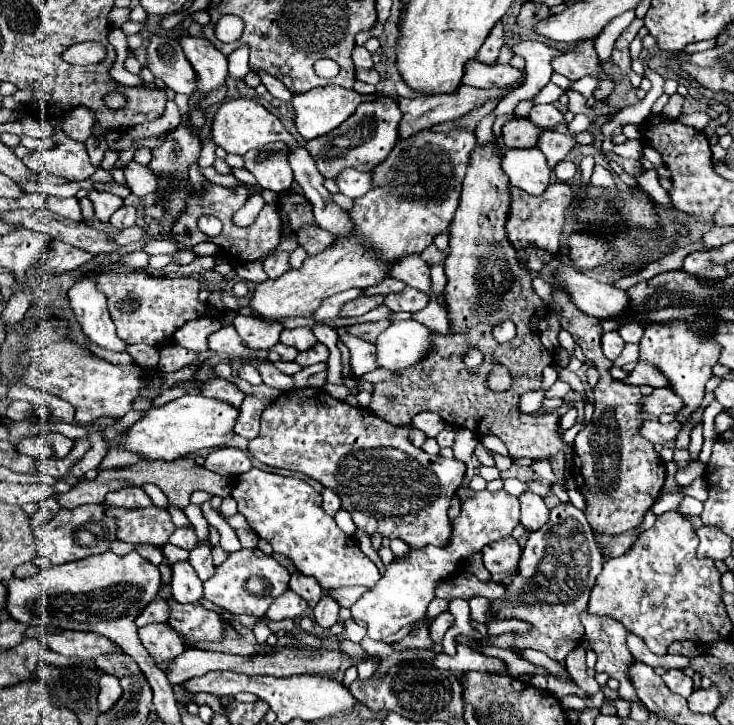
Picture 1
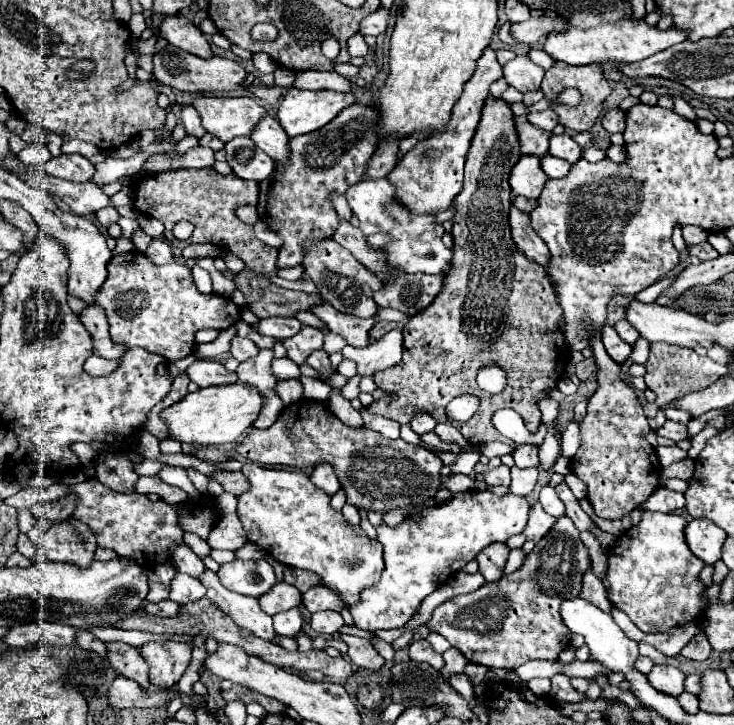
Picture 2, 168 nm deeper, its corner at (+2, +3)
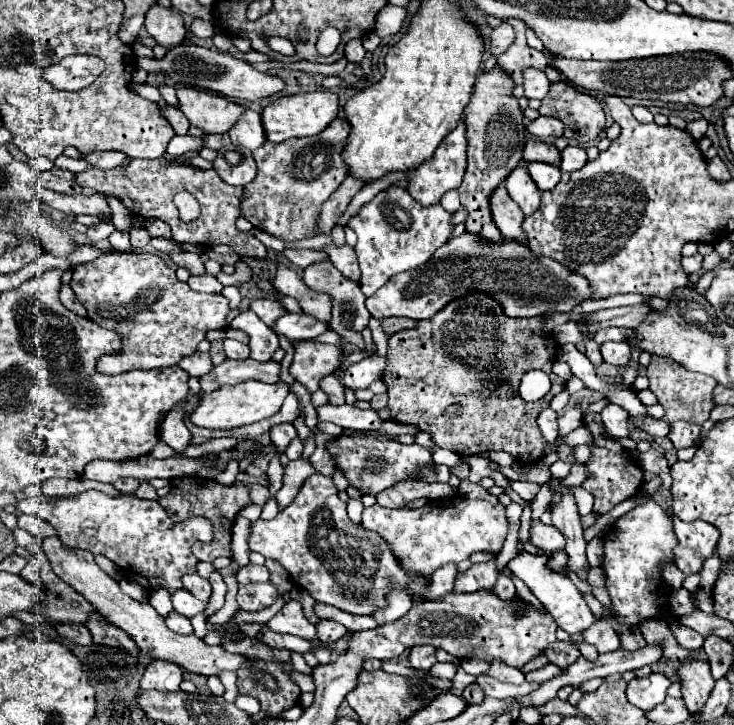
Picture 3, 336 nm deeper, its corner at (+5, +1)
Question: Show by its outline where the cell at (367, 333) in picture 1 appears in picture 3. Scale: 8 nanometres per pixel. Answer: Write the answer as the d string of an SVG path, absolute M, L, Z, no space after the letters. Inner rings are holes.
M388 317L386 321L382 321L382 327L386 331L386 335L394 335L402 329L410 329L410 327L416 327L416 321L414 319L408 319L408 317Z

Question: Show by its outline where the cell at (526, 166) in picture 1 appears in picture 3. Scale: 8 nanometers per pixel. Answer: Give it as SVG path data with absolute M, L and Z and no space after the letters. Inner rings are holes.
M516 167L504 183L510 199L522 209L524 215L532 215L538 209L542 191L534 185L532 177L528 177L526 167Z

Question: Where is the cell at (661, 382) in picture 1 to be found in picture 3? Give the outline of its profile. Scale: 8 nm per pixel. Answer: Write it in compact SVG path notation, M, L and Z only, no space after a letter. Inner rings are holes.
M652 357L652 363L648 365L646 375L650 379L650 391L658 397L658 403L666 409L664 421L672 423L682 419L682 421L702 425L710 417L710 411L714 409L712 391L718 385L718 381L714 381L712 377L706 377L702 373L690 373L682 369L678 363L664 357Z

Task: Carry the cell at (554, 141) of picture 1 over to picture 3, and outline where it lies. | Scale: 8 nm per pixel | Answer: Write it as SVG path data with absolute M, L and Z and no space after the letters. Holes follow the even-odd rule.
M566 147L562 149L562 171L578 171L586 165L588 157L582 147Z

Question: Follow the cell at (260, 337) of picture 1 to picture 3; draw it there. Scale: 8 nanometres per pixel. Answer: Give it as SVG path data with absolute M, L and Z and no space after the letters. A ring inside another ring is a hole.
M284 313L276 321L274 331L286 335L290 341L304 341L304 339L314 339L320 333L328 331L328 325L308 313L300 313L300 315L298 313Z

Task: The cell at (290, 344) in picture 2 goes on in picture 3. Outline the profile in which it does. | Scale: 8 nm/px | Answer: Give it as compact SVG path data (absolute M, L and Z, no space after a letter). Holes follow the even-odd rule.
M314 341L296 343L290 373L296 381L306 385L310 393L314 393L316 389L320 389L322 377L332 375L336 369L340 369L344 357L346 355L340 345L324 345Z

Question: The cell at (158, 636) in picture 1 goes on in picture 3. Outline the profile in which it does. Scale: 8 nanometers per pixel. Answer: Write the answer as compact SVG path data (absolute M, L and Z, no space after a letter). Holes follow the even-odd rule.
M156 659L144 671L144 677L140 679L140 689L144 691L156 689L162 693L170 693L170 691L178 691L180 683L182 683L182 669L170 661Z

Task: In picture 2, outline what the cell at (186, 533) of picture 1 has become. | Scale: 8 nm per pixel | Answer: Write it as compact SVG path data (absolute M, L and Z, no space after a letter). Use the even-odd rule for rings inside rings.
M177 543L173 551L173 561L177 565L177 571L199 577L199 573L205 569L203 561L193 553L193 549L187 543Z

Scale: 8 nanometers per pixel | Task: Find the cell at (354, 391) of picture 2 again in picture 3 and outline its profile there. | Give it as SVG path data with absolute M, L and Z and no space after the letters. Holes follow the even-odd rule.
M314 435L308 437L302 459L296 461L288 461L286 469L284 469L284 479L282 479L282 489L276 493L276 503L278 509L284 509L290 505L290 501L294 501L294 495L298 493L302 481L310 475L314 475L314 467L308 463L308 455L314 451Z

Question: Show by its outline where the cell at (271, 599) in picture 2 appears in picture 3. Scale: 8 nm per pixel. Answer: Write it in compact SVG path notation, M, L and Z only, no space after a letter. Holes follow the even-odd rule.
M272 583L238 585L236 601L242 611L260 611L276 601L276 587Z

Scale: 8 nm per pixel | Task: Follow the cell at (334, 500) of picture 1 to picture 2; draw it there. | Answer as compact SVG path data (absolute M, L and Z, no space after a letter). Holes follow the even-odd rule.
M321 465L321 467L315 467L313 473L311 473L311 483L315 487L319 487L321 491L325 491L327 495L335 495L339 491L339 483L337 483L337 477L333 473L333 467L329 465Z

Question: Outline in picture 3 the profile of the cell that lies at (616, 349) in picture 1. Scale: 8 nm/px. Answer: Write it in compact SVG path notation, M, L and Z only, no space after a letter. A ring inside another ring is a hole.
M602 343L602 357L606 363L624 367L630 361L630 345L628 343Z

